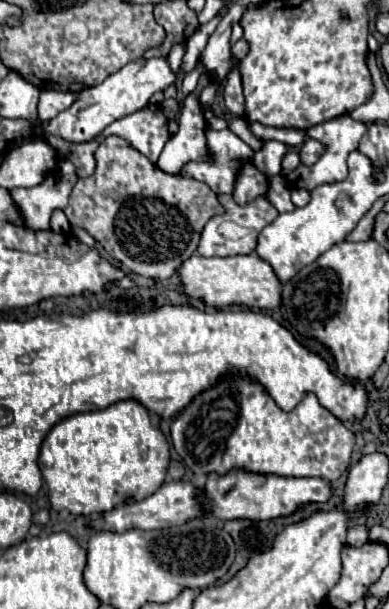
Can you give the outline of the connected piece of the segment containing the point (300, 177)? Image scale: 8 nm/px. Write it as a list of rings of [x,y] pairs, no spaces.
[[[342,114],[338,118],[332,118],[328,122],[322,122],[316,126],[307,130],[307,135],[315,140],[324,144],[324,152],[322,156],[316,160],[316,164],[312,164],[310,168],[308,166],[298,166],[294,172],[290,172],[286,176],[286,180],[290,182],[290,186],[304,186],[306,190],[314,190],[316,186],[322,186],[322,184],[336,184],[336,182],[342,182],[346,176],[348,176],[348,168],[346,168],[346,158],[352,150],[358,148],[358,142],[360,138],[364,136],[366,132],[366,124],[364,122],[356,122],[352,120],[348,114]]]

